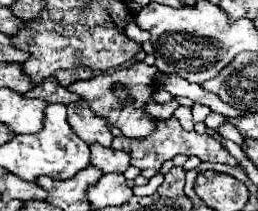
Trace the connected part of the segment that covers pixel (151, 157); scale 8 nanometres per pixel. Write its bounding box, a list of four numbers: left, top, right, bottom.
[112,116,238,170]

